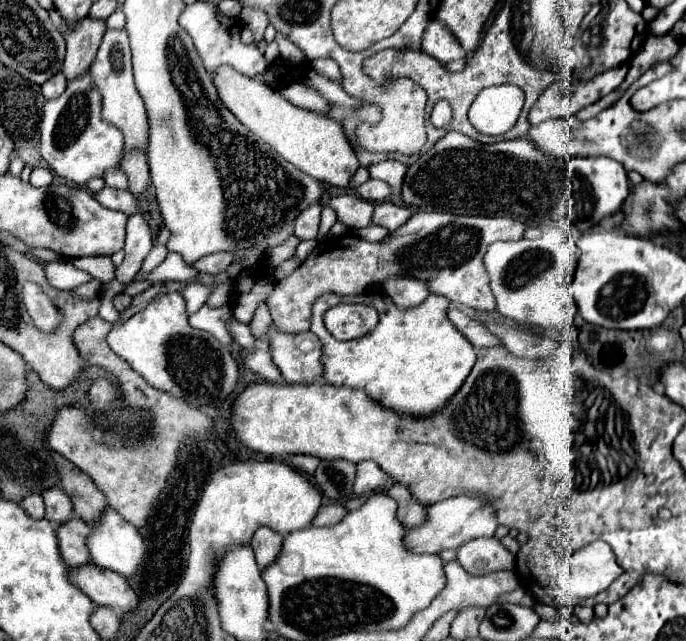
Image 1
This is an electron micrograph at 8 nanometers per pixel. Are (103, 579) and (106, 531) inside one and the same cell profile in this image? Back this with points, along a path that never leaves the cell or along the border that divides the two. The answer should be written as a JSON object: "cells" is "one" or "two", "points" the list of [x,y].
{"cells":"two","points":[[90,561],[101,568],[112,570],[127,579]]}

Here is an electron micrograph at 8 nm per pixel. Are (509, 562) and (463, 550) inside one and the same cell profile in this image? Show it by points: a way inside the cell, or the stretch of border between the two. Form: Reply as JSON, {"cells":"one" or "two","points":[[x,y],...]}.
{"cells":"one","points":[[500,549]]}

